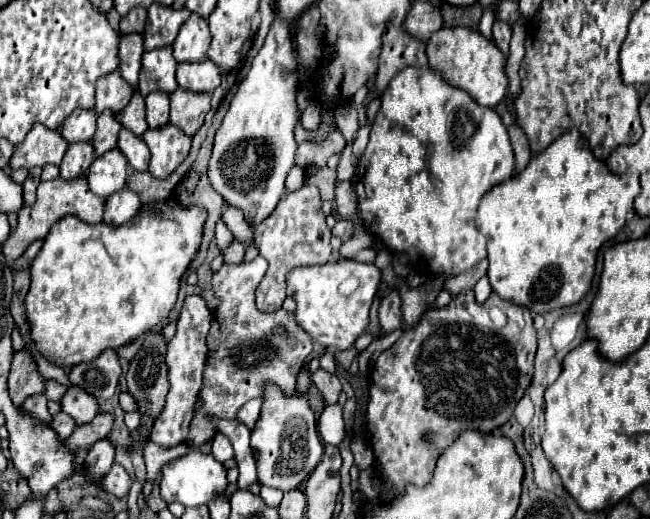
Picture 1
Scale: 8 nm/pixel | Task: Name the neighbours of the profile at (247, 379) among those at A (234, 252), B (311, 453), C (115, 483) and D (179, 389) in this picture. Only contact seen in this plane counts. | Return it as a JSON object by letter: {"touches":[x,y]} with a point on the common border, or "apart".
{"A":{"touches":[232,263]},"B":{"touches":[279,390]},"C":"apart","D":{"touches":[205,354]}}

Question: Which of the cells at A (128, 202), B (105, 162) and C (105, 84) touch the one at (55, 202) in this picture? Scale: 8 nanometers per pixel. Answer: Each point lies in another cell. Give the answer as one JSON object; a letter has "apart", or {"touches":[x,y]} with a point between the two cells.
{"A":{"touches":[103,209]},"B":{"touches":[91,189]},"C":"apart"}

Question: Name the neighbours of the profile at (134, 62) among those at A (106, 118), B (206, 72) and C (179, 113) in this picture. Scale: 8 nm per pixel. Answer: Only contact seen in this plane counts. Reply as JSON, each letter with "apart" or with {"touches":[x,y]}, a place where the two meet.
{"A":"apart","B":"apart","C":"apart"}

